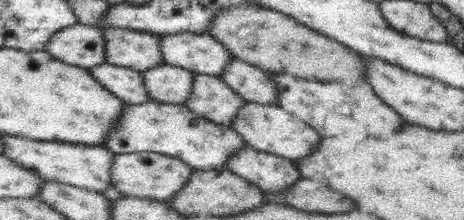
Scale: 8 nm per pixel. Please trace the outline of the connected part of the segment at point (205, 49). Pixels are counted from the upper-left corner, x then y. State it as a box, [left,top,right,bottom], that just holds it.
[164,33,235,76]

